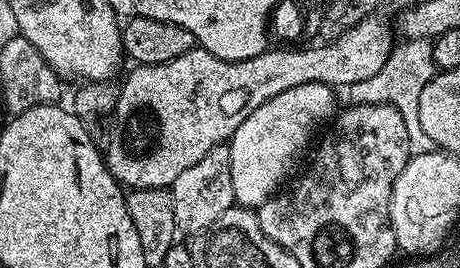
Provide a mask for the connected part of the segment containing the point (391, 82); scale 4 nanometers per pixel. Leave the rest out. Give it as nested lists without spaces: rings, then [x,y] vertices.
[[[414,39],[395,46],[388,61],[375,76],[353,84],[348,95],[354,103],[390,103],[404,117],[411,131],[418,128],[420,94],[428,81],[434,79],[438,68],[435,65],[433,42]]]

